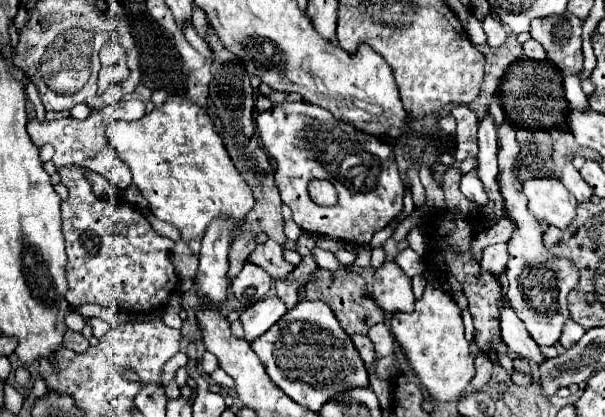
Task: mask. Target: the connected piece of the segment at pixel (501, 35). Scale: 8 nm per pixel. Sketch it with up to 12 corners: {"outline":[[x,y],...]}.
{"outline":[[487,16],[483,28],[489,46],[501,46],[507,32],[495,18]]}

